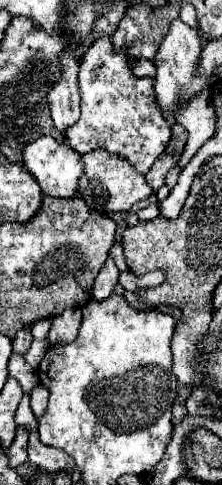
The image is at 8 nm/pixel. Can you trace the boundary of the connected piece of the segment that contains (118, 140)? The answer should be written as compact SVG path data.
M101 37L89 47L79 67L81 117L65 131L65 139L81 155L103 147L109 153L125 157L141 173L147 173L165 151L171 139L171 125L155 101L153 79L137 79L129 69L126 56L123 51L113 53L109 37Z

